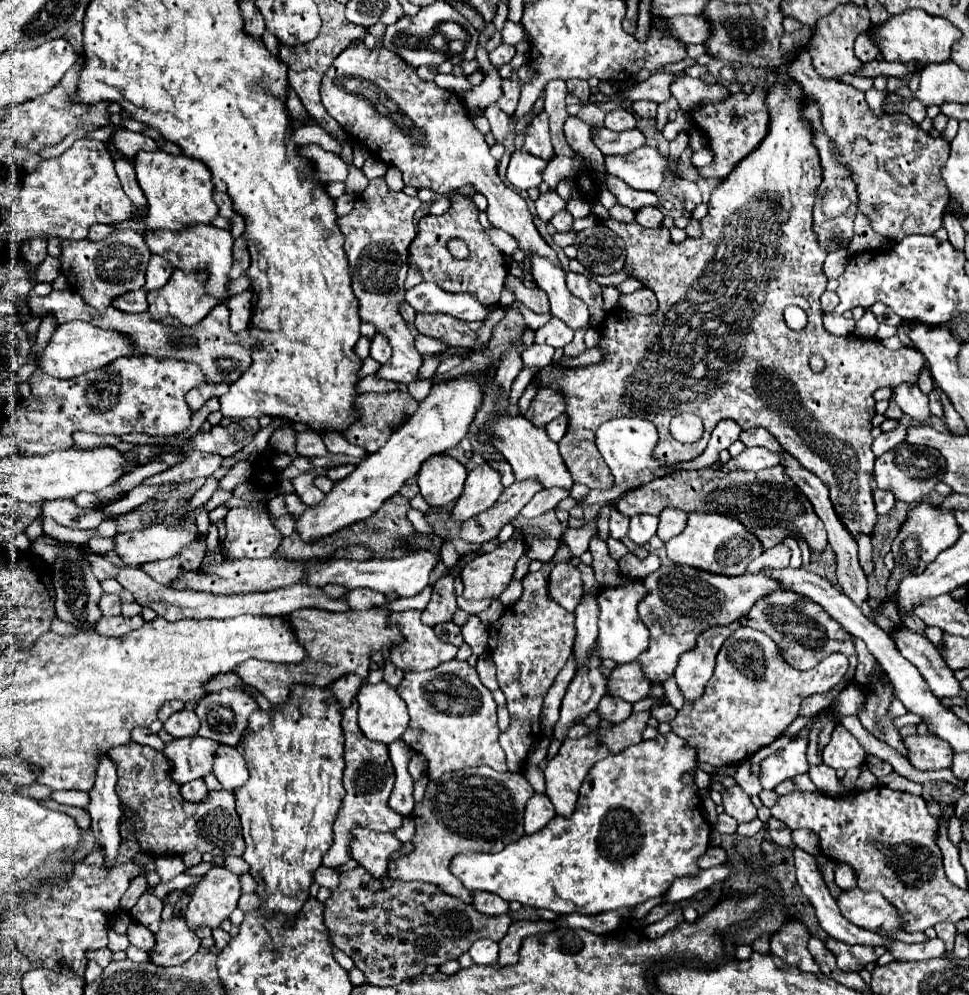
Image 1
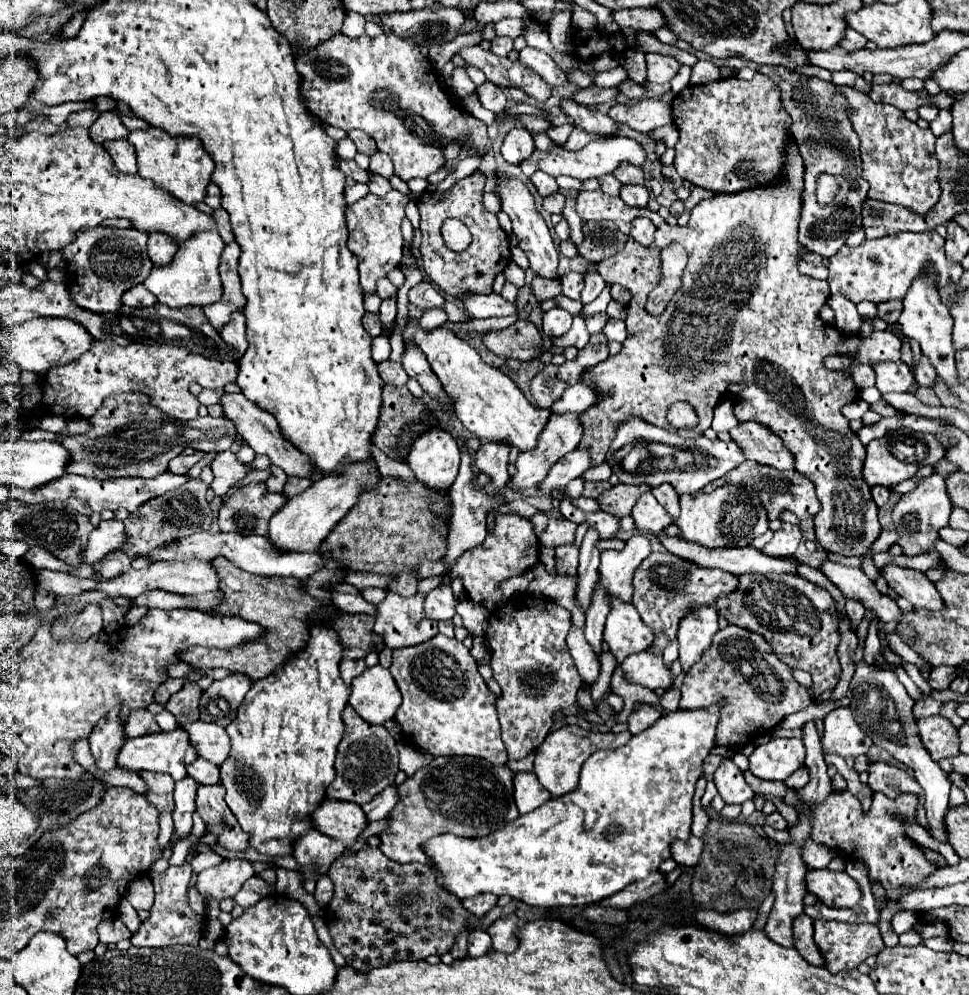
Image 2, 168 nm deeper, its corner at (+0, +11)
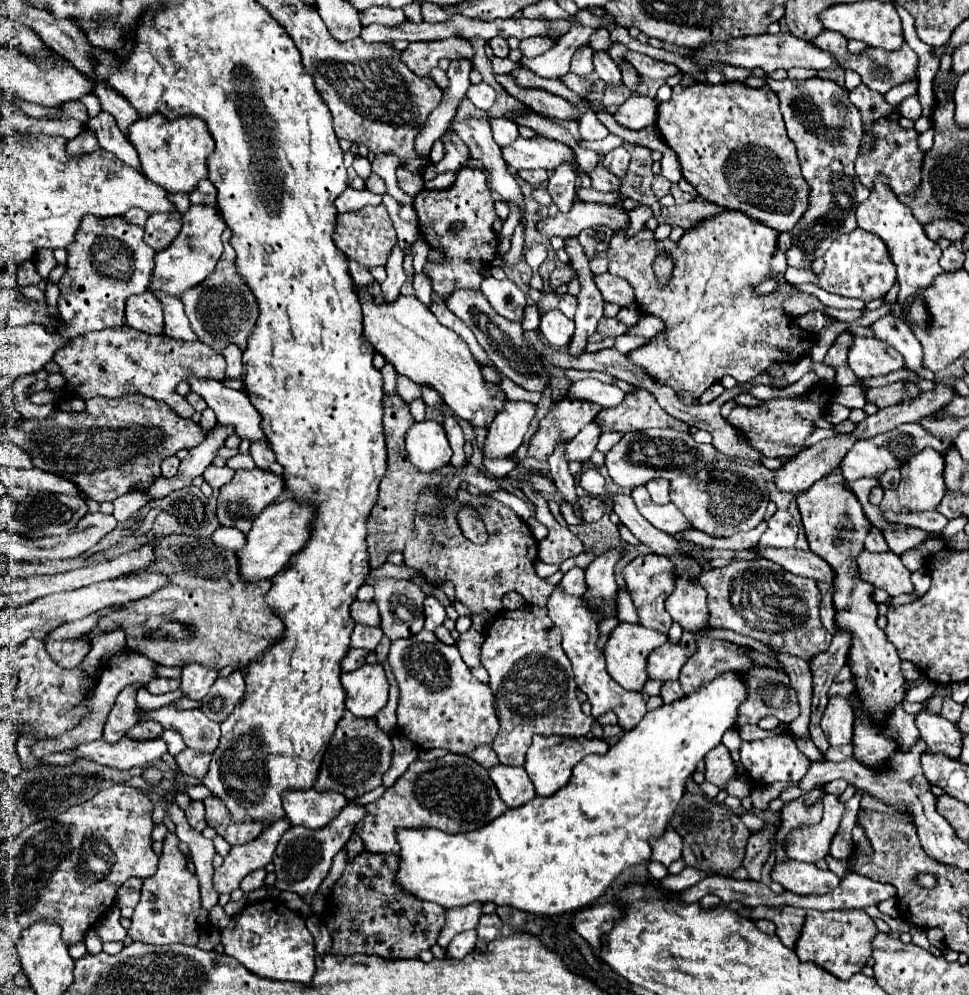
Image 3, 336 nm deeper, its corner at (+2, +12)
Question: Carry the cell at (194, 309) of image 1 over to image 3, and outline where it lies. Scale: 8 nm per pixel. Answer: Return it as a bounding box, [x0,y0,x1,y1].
[151,206,225,296]

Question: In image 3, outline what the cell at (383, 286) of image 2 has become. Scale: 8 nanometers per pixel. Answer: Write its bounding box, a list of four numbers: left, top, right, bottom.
[349,260,375,288]

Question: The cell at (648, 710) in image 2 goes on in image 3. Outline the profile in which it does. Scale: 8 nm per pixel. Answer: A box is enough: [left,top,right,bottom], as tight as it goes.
[547,588,647,730]

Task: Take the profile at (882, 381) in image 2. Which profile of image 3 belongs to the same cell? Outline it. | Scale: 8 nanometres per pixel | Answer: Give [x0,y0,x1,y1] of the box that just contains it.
[847,336,905,378]

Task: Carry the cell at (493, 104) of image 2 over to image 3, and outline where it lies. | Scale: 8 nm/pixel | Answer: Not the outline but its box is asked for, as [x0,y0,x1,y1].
[467,82,495,110]

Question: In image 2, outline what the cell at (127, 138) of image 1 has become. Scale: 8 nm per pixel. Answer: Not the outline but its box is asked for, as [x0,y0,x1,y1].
[89,111,129,143]

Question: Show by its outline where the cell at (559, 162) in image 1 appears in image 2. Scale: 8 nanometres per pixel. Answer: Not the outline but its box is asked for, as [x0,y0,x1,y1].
[563,129,607,151]

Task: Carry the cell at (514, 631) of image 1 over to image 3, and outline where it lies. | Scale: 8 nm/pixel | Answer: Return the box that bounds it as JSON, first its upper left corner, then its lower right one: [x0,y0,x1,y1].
[481,604,597,766]

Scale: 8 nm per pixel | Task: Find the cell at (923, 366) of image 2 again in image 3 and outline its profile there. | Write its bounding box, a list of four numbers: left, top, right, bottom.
[871,314,923,370]

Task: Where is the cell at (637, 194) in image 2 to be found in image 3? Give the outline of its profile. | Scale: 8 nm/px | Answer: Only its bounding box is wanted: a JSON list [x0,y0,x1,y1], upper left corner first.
[589,166,621,194]

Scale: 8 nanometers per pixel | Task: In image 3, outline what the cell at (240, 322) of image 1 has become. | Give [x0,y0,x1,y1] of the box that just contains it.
[221,344,241,378]

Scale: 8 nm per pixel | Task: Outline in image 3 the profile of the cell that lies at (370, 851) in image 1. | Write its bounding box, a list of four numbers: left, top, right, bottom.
[283,790,347,828]

